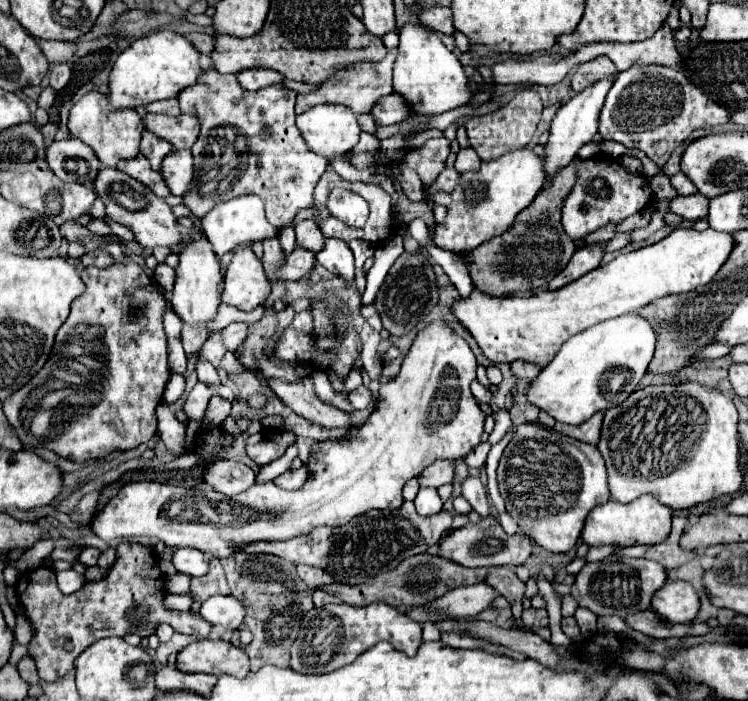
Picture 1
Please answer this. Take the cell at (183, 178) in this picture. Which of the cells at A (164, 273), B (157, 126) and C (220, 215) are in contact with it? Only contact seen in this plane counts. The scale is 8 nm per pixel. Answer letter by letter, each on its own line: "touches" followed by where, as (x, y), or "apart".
A: apart
B: touches (182, 148)
C: apart

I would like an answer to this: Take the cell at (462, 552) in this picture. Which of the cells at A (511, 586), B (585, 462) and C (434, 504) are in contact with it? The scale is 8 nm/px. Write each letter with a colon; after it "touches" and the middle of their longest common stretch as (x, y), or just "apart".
A: touches (504, 566)
B: touches (526, 536)
C: apart

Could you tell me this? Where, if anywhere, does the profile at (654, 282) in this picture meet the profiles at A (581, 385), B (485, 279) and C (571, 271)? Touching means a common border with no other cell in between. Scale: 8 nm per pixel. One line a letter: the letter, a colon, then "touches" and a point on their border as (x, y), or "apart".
A: touches (583, 331)
B: touches (494, 295)
C: touches (574, 280)

